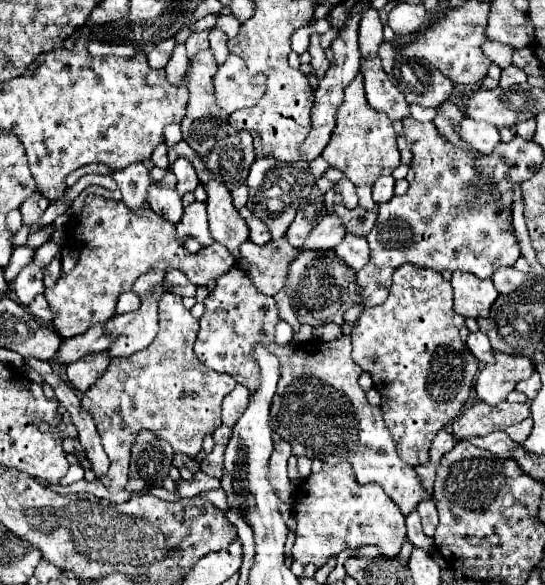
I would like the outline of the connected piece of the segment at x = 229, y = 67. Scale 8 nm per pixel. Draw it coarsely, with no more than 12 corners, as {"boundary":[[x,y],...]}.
{"boundary":[[234,54],[214,78],[216,102],[226,114],[254,106],[266,90],[252,82]]}

